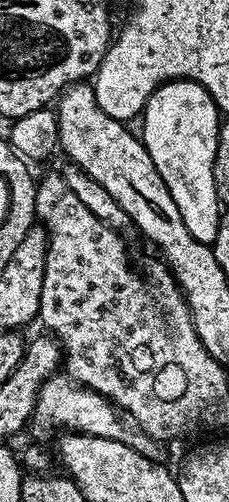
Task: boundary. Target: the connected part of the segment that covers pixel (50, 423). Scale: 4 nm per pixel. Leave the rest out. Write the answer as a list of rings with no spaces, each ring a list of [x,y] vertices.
[[[63,372],[49,377],[42,384],[29,425],[29,432],[32,432],[34,435],[32,437],[39,442],[45,442],[43,440],[56,429],[61,430],[60,432],[79,432],[83,435],[121,442],[122,445],[141,454],[143,458],[158,464],[167,464],[170,461],[170,445],[166,441],[155,440],[151,435],[146,434],[131,415],[119,412],[103,395],[89,390]]]

